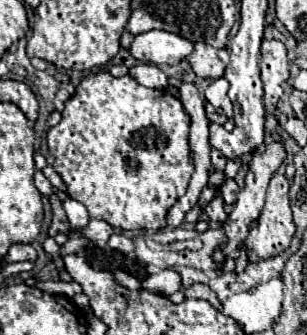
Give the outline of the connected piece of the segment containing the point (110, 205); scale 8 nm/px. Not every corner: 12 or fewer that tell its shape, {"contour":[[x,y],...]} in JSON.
{"contour":[[99,72],[49,128],[89,218],[161,230],[193,174],[169,90]]}

